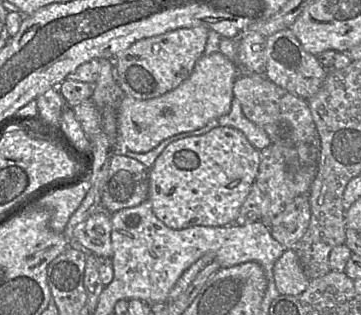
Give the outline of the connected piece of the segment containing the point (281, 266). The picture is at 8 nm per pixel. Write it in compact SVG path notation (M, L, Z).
M287 249L274 265L277 289L281 295L299 295L309 286L306 275L296 252Z

